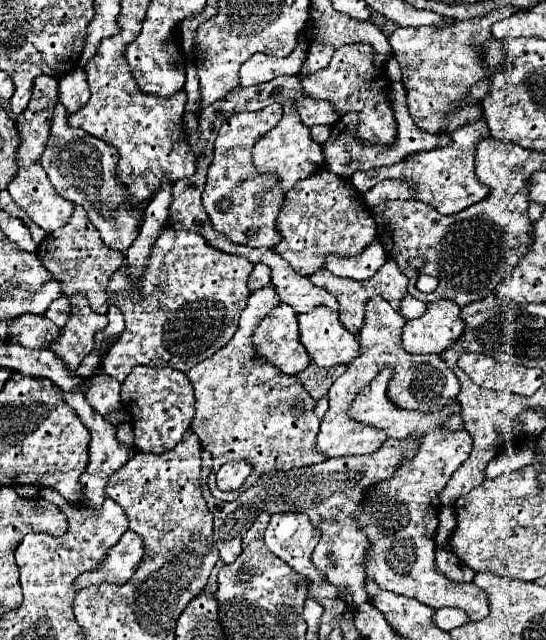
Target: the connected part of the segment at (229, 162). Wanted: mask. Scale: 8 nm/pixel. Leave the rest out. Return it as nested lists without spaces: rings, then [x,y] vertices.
[[[270,104],[258,112],[232,114],[220,128],[214,142],[214,160],[208,168],[208,180],[202,194],[202,204],[212,220],[212,226],[228,240],[244,246],[274,248],[282,242],[282,234],[276,230],[276,218],[282,208],[282,192],[276,186],[274,176],[262,176],[252,164],[252,146],[268,130],[272,130],[282,118],[282,106]]]

